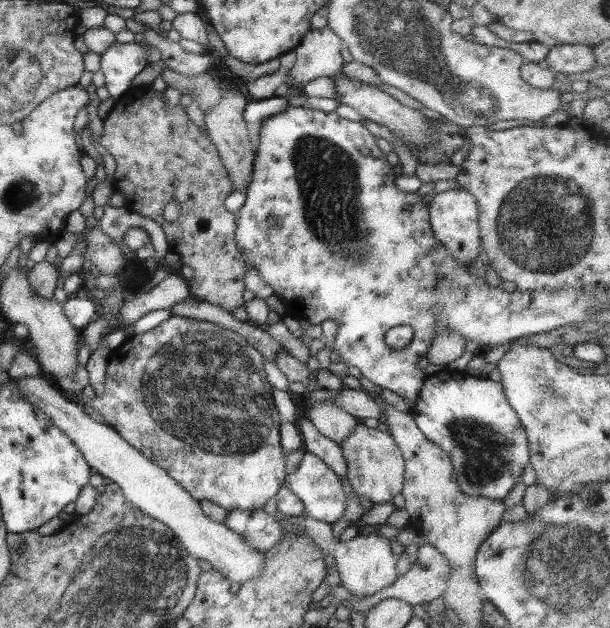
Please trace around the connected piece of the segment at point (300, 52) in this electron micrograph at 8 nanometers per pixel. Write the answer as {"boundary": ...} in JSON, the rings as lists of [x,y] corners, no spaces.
{"boundary":[[[328,25],[308,32],[295,46],[296,61],[290,68],[288,78],[295,85],[294,90],[301,91],[310,80],[320,76],[334,76],[343,66],[340,55],[341,40]]]}

